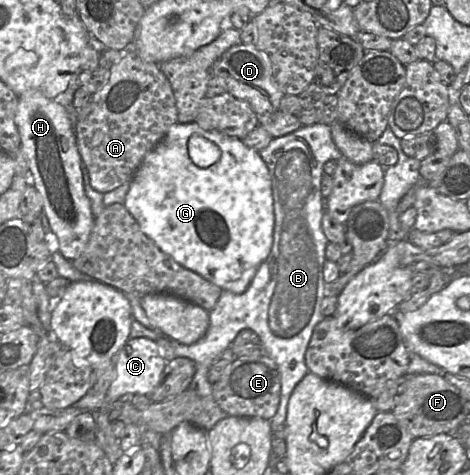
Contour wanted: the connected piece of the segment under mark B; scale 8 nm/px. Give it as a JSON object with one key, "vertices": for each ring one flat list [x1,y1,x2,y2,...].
{"vertices":[[321,123,302,126,290,134,274,138,258,153,267,165,271,177,275,224,271,252,259,266,248,289,242,294,223,290,217,304,209,311,206,334,190,345,182,344,155,330,156,327,141,307,141,298,126,295,131,303,133,319,153,330,156,339,164,336,172,344,177,357,194,361,195,374,189,388,202,400,208,416,208,425,203,428,206,432,227,416,212,396,208,371,222,355,230,354,232,341,243,329,253,330,260,337,266,355,278,366,281,398,276,414,270,419,272,432,285,425,289,399,297,384,309,372,305,353,313,330,325,318,321,313,321,302,325,297,323,267,329,241,322,230,324,210,321,180,325,163,330,160,338,161,343,155,331,138,330,125]]}

